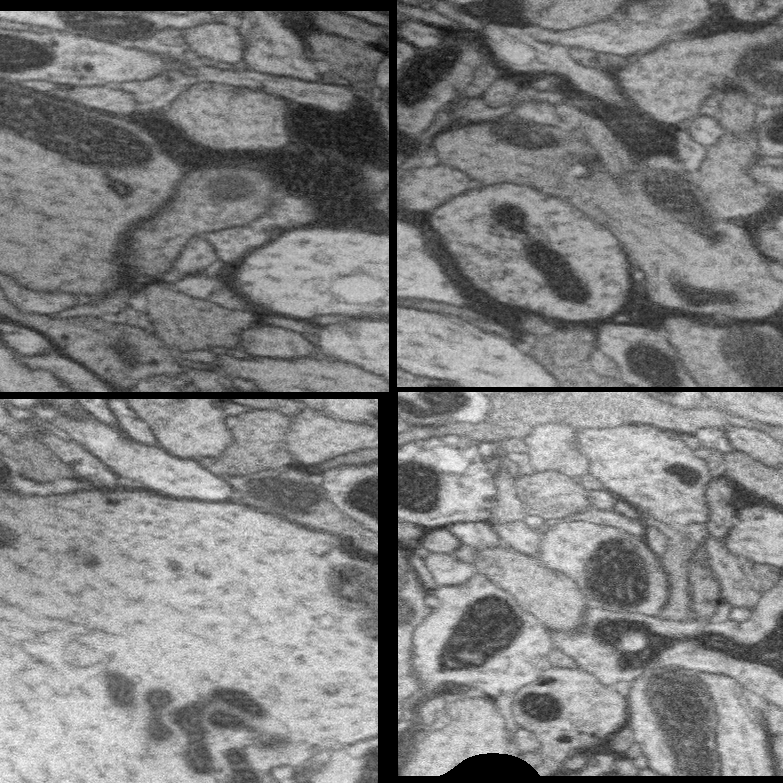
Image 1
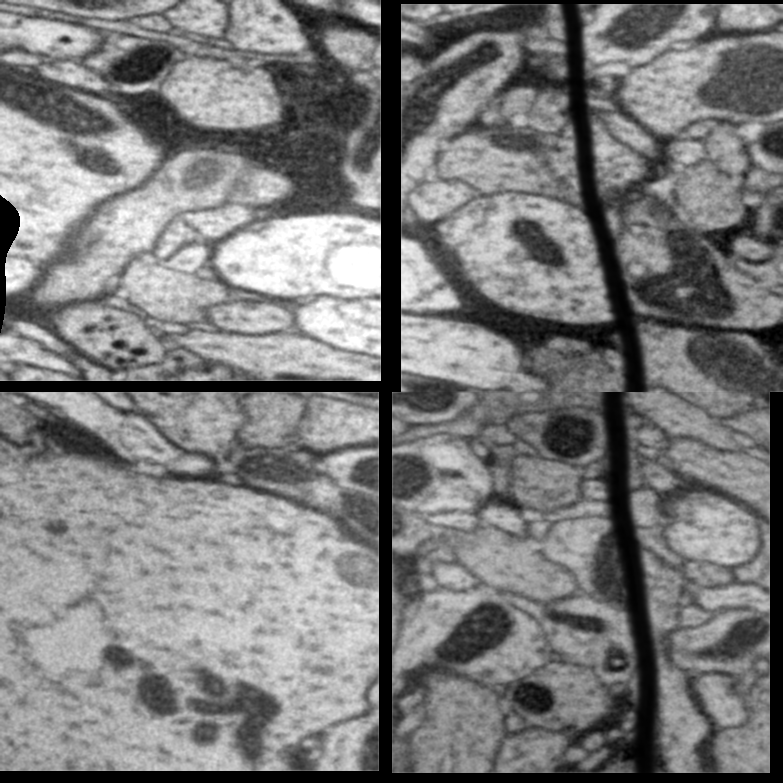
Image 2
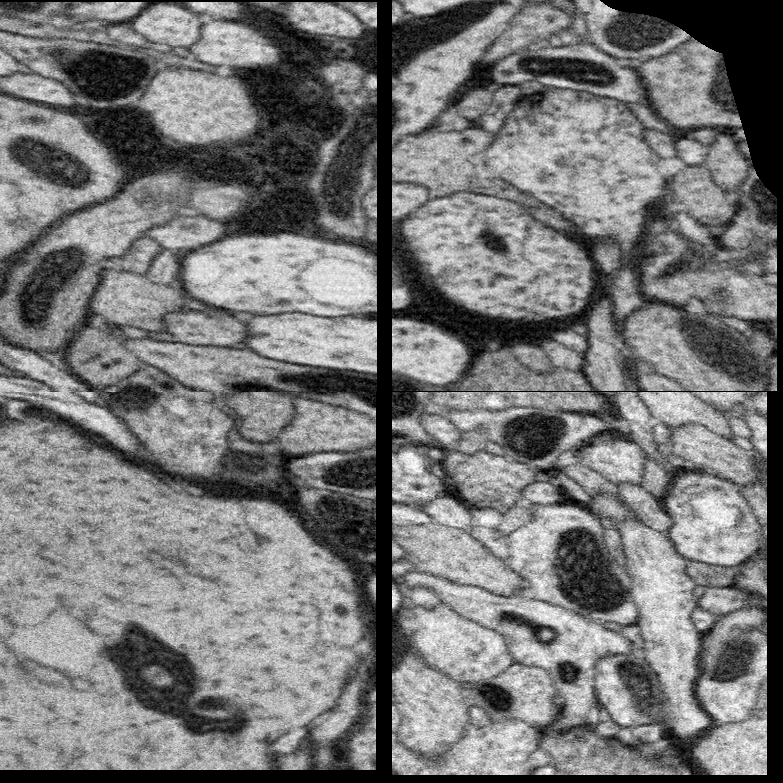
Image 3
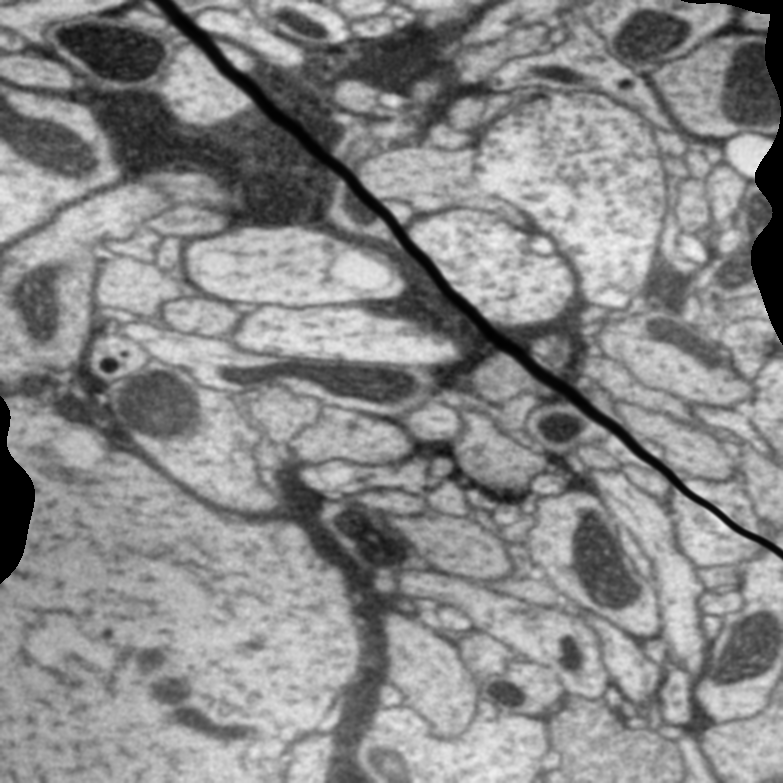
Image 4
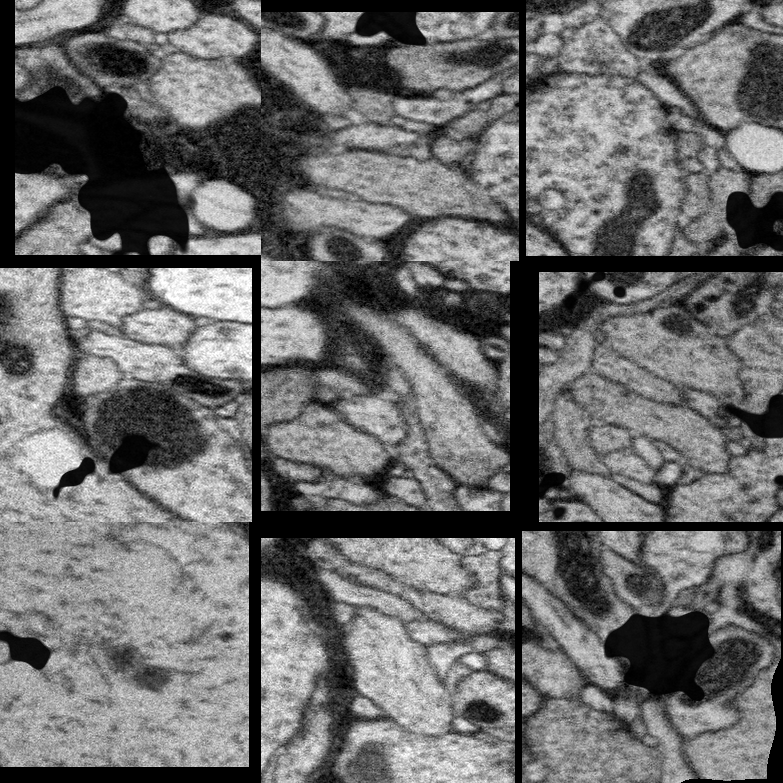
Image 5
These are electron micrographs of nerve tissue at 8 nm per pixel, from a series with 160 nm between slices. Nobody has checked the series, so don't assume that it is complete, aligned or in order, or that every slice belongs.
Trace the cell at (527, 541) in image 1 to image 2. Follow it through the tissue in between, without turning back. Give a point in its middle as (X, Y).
(495, 512)

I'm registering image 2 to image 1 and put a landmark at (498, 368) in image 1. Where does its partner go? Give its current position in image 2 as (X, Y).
(524, 374)

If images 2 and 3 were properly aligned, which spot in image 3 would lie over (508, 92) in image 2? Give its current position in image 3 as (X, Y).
(473, 90)

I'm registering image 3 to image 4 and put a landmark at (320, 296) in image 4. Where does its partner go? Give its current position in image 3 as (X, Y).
(297, 307)

